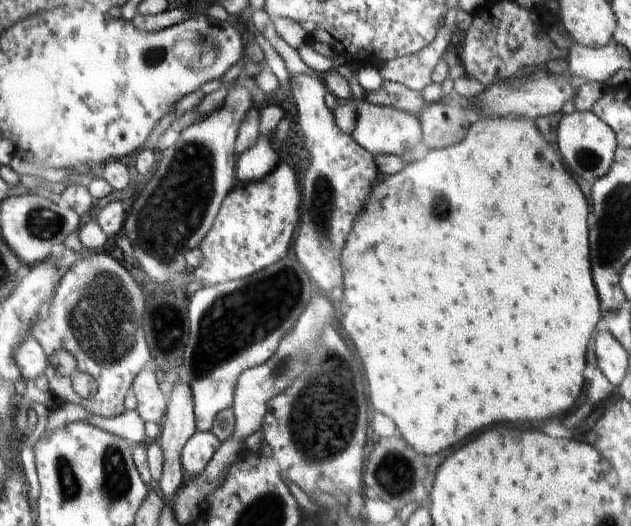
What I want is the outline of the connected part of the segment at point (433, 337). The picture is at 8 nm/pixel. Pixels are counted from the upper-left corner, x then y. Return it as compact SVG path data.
M480 116L472 119L466 139L454 147L437 148L428 151L424 159L406 165L399 173L388 176L376 185L367 200L365 211L356 219L352 232L341 254L344 267L344 301L340 315L340 326L352 339L370 389L370 403L376 411L392 417L400 429L404 441L422 455L436 455L458 441L466 439L470 433L496 425L500 421L510 423L542 423L552 417L562 417L570 413L576 399L582 393L584 369L586 369L586 349L592 333L598 331L603 320L599 296L590 273L588 259L588 203L564 169L560 157L554 153L550 143L536 131L534 121L512 119L512 116Z

